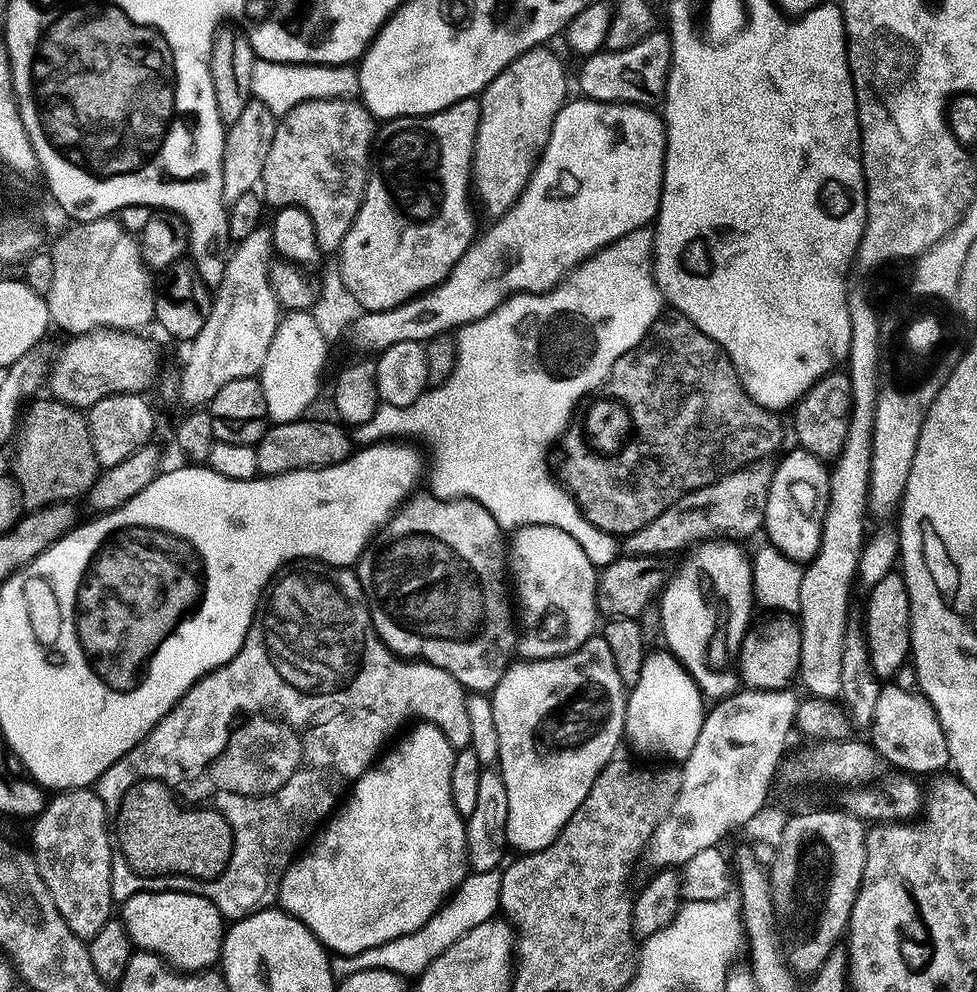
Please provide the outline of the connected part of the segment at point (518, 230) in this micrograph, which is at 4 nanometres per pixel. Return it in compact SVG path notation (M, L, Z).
M572 98L565 103L564 109L554 118L554 126L550 134L550 142L546 146L546 150L540 155L540 160L536 163L536 169L532 172L532 176L528 179L528 184L524 188L524 193L516 199L514 207L495 221L496 224L488 233L473 243L468 249L466 255L452 268L452 273L443 280L441 284L431 288L430 291L412 299L402 302L393 308L387 308L381 312L361 311L360 317L357 318L355 324L350 329L350 337L360 348L365 348L365 353L379 354L385 348L394 346L398 342L427 342L435 336L443 336L451 333L453 330L459 330L464 325L481 320L484 316L498 307L503 300L510 296L517 295L522 292L548 292L555 288L572 269L579 266L583 260L587 260L589 256L605 248L608 244L612 244L618 238L622 238L626 234L630 234L639 228L647 228L655 221L656 213L660 210L660 195L662 194L662 182L664 181L664 151L666 150L666 134L664 133L664 121L659 111L653 110L648 106L639 104L607 104L606 102L598 102L587 98Z

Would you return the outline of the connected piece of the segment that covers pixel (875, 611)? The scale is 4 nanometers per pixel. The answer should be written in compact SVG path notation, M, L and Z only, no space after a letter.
M893 570L867 589L868 604L863 609L865 637L868 640L869 660L880 678L892 678L909 659L912 651L912 619L910 618L910 598L904 577Z

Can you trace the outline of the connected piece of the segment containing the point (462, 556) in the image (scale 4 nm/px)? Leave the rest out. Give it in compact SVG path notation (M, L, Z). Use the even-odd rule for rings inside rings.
M425 494L425 496L416 495L409 495L392 519L384 525L378 536L380 548L376 548L377 546L369 547L358 561L361 584L359 584L359 587L362 592L362 587L364 587L365 593L363 592L363 595L367 600L368 611L372 614L376 633L380 635L387 648L396 653L397 656L419 658L427 662L427 664L433 664L442 670L446 670L469 693L491 693L492 689L498 686L498 682L502 678L502 674L508 669L508 665L513 663L514 653L518 648L518 628L514 623L514 608L510 603L510 588L506 583L505 533L502 531L499 522L477 500L467 498L441 500L440 497L431 494Z

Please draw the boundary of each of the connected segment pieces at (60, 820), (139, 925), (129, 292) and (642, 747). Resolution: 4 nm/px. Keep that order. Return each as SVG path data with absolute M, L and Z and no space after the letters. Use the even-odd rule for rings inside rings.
M91 787L87 788L65 788L57 791L56 796L45 803L40 815L35 817L32 828L32 845L30 851L32 859L38 866L38 874L66 926L74 930L79 940L85 942L94 938L106 922L113 919L114 901L112 899L112 854L114 851L114 840L110 835L110 825L106 806L102 798Z
M139 892L123 901L122 919L133 945L137 949L158 954L182 972L203 972L211 969L220 959L226 931L225 917L206 898L193 892Z
M119 219L86 220L73 223L50 245L54 258L54 283L46 294L48 318L67 334L96 332L99 328L119 328L122 332L144 330L156 315L157 285L152 285L153 273L140 252L137 237L119 224Z
M649 651L642 662L642 674L627 693L628 705L624 715L624 734L644 756L665 756L668 762L683 762L698 734L706 715L706 704L700 701L700 692L692 676L668 652Z

